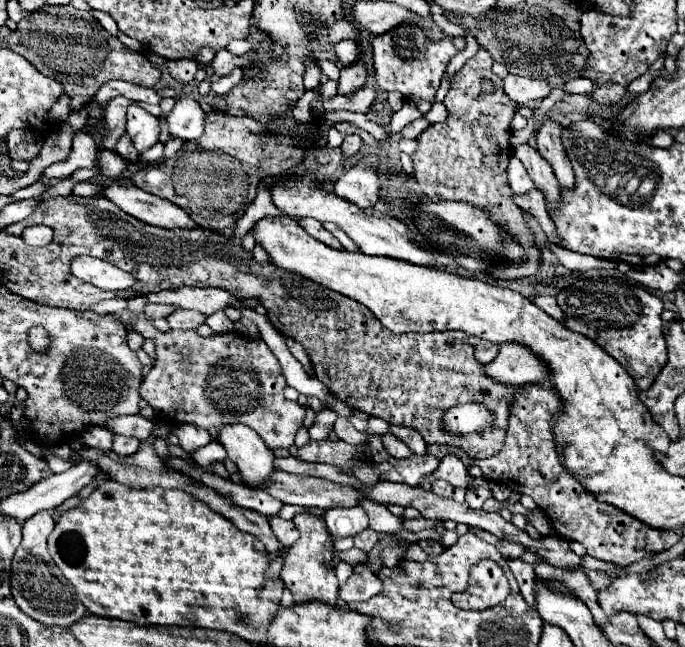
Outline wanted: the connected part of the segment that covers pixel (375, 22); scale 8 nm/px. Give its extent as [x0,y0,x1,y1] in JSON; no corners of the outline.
[352,1,444,39]

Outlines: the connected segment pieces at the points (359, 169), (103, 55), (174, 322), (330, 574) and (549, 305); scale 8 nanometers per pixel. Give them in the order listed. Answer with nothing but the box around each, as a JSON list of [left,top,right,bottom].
[[334,153,380,209],[2,5,160,109],[166,309,206,331],[282,513,338,605],[532,295,562,321]]

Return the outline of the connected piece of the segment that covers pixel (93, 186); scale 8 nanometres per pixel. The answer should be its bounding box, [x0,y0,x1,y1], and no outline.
[72,181,106,197]

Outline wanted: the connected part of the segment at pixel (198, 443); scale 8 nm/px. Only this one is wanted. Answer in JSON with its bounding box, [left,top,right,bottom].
[172,425,210,453]

